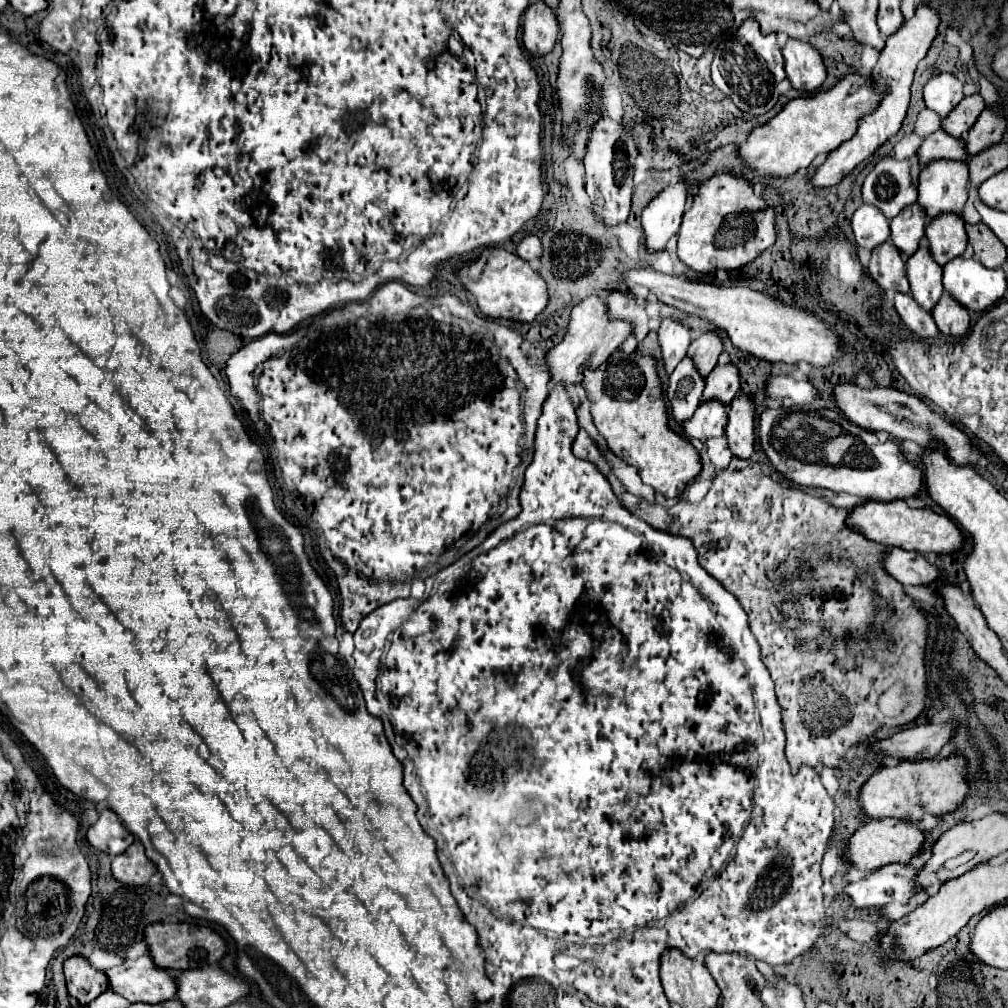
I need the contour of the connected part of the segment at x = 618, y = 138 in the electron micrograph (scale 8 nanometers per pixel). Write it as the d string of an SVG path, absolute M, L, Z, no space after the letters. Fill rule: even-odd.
M608 115L594 125L594 131L588 141L588 151L584 157L586 167L586 193L592 201L592 211L602 217L604 225L616 227L628 221L630 215L630 197L632 197L632 173L634 173L634 159L636 159L636 141L634 135L614 123Z

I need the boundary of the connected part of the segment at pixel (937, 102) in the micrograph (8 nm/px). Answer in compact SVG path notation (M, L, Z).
M952 73L934 75L924 87L924 103L928 109L946 117L962 99L962 83Z

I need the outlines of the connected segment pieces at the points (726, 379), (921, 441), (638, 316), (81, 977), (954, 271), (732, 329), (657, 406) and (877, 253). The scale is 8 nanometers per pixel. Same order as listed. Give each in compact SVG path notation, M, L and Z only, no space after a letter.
M718 365L706 377L706 387L702 393L702 401L720 401L728 405L740 389L738 369L734 365Z
M838 383L832 391L832 397L838 405L838 409L858 427L868 431L886 431L888 435L896 439L910 439L916 441L920 447L928 449L932 447L932 439L938 439L946 445L948 455L958 465L974 465L980 459L980 453L970 445L970 439L966 433L956 429L950 421L936 415L926 407L918 397L896 391L896 389L884 389L884 387L860 387L856 383Z
M610 293L606 299L608 307L608 317L610 319L620 319L632 325L632 335L642 341L648 333L648 317L644 307L636 305L636 299L626 295L626 293Z
M84 957L66 959L64 975L66 975L68 995L76 999L76 1003L80 1005L88 1005L108 989L108 983L102 971L92 969Z
M952 259L944 267L944 291L968 311L982 313L1002 299L1006 275L1002 269L986 269L974 259Z
M626 269L624 273L620 273L620 277L630 295L642 299L646 299L648 295L656 295L658 301L664 305L708 319L730 337L734 347L754 357L784 363L808 361L816 367L824 367L840 355L838 337L830 331L828 325L824 325L812 313L786 307L760 291L752 291L748 287L716 287L710 283L688 281L684 277L662 275L654 269Z
M616 351L610 355L598 371L586 371L586 379L582 381L582 387L586 389L592 405L592 419L600 435L606 439L608 449L628 465L634 465L646 485L650 485L656 493L664 497L680 497L686 489L686 483L690 483L702 469L700 457L690 445L690 441L682 439L680 435L672 433L668 429L668 415L666 415L666 403L660 391L660 381L656 375L656 361L650 357L644 357L640 353L624 355Z
M890 239L872 251L868 271L870 271L870 277L884 291L910 293L906 271L904 271L904 261L900 257L900 251L894 247L894 243L890 243Z

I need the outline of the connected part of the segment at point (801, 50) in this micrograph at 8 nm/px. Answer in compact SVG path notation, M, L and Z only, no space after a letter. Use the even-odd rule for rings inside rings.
M788 39L782 49L784 69L792 89L796 91L818 91L826 81L826 67L820 53L806 41Z

